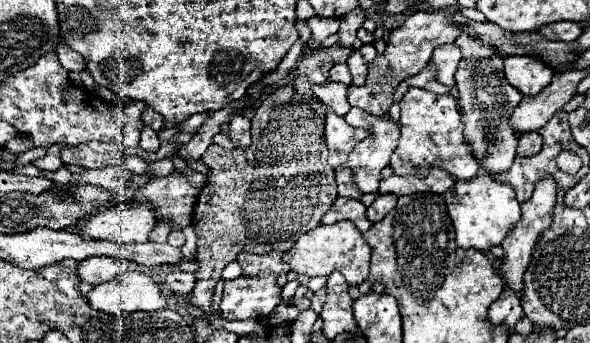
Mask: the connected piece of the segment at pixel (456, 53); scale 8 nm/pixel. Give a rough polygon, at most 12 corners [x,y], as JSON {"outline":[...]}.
{"outline":[[455,44],[433,50],[437,82],[453,86],[461,50]]}

